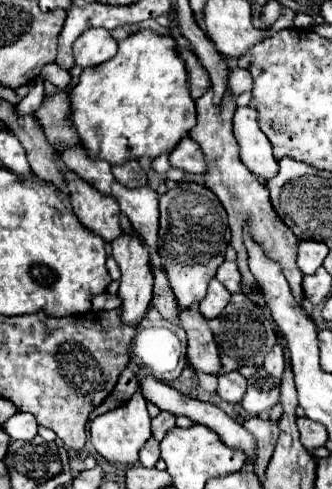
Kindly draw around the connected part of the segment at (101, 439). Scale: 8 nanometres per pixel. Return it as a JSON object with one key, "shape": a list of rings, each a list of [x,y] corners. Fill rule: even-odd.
{"shape":[[[135,392],[129,402],[125,402],[115,410],[105,412],[103,416],[97,416],[91,422],[91,442],[95,450],[105,460],[115,464],[137,464],[139,448],[145,444],[149,436],[151,436],[151,418],[147,414],[147,402],[141,396],[141,392]]]}

